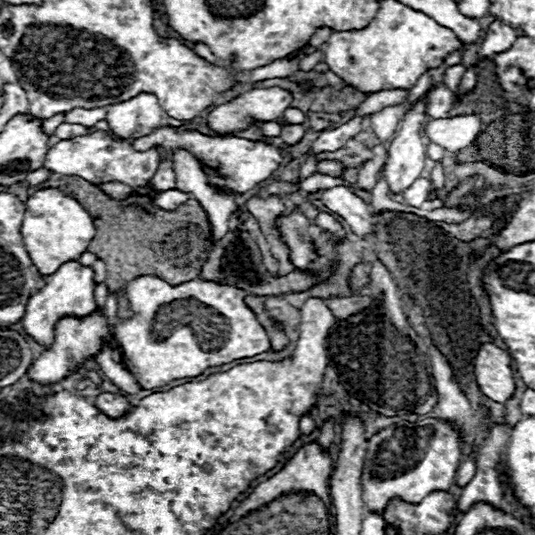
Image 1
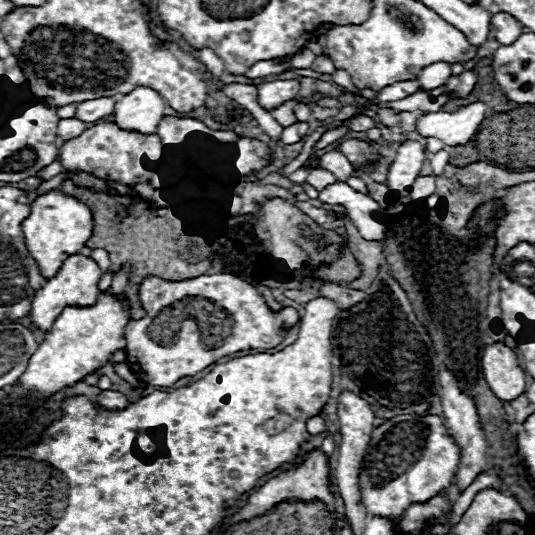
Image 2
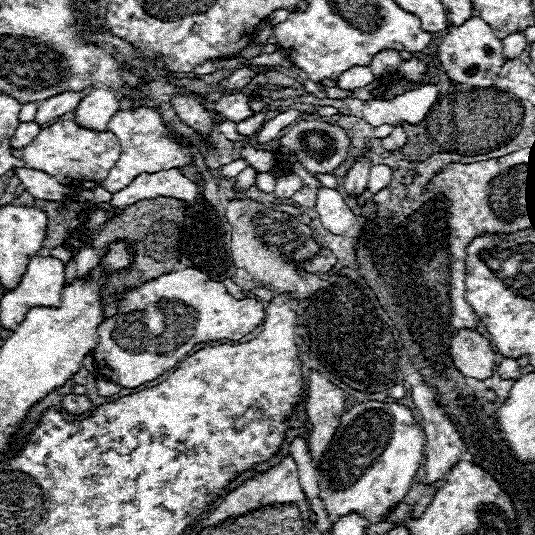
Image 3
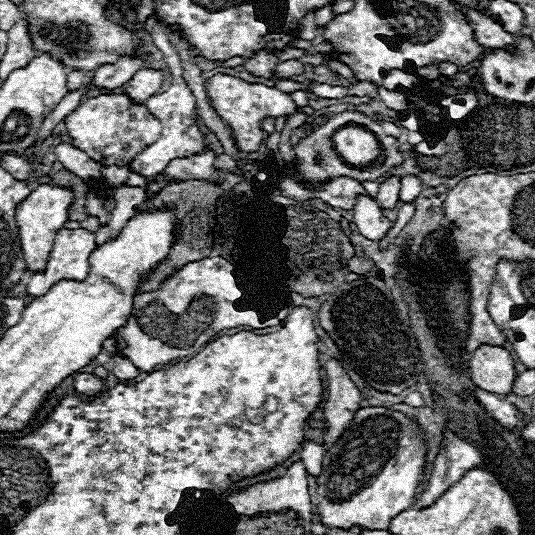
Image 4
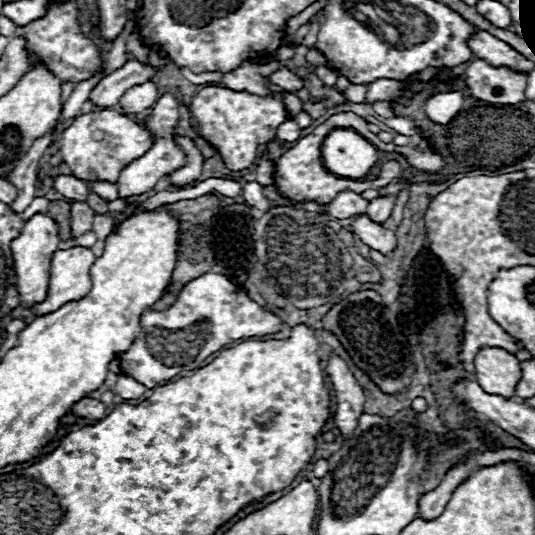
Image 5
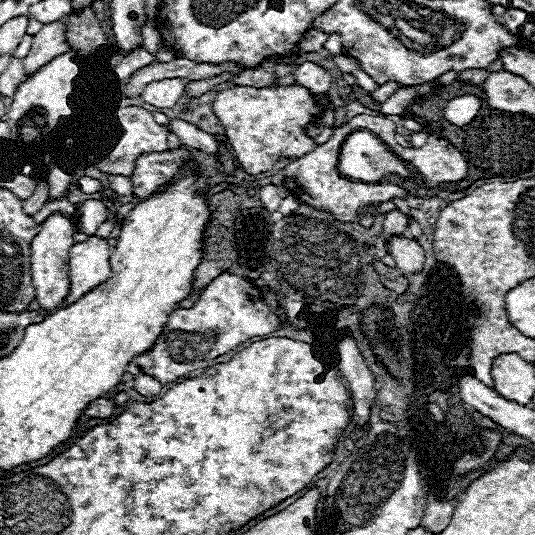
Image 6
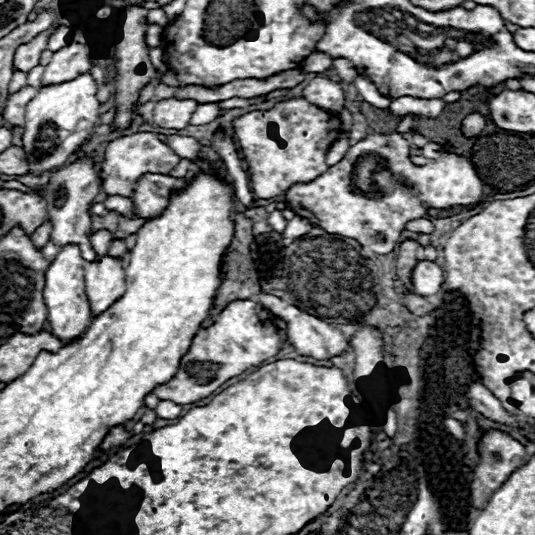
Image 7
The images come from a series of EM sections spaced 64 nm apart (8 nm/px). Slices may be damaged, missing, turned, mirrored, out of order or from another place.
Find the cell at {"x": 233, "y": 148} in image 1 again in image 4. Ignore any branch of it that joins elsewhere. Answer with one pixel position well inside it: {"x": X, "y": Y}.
{"x": 180, "y": 137}

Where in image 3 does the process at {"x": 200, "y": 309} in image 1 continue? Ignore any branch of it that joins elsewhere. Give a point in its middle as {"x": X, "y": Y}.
{"x": 159, "y": 324}

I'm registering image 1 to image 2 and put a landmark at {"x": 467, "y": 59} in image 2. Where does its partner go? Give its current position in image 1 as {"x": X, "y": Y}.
{"x": 466, "y": 65}

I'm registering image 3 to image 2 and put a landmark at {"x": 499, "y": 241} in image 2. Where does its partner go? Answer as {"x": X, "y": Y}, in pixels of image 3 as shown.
{"x": 458, "y": 223}

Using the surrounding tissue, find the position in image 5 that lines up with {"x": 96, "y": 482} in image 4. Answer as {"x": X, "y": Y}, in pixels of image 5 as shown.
{"x": 105, "y": 503}

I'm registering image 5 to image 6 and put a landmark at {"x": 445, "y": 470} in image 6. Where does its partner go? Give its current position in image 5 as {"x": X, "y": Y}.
{"x": 433, "y": 466}

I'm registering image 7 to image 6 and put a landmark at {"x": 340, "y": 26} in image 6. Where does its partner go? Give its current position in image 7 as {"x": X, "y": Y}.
{"x": 348, "y": 45}

